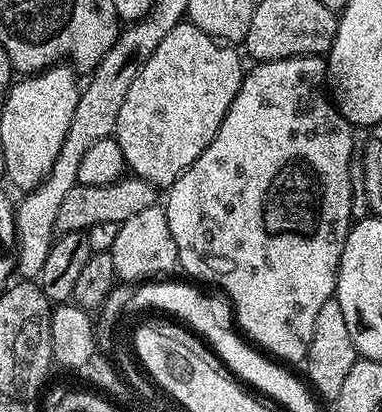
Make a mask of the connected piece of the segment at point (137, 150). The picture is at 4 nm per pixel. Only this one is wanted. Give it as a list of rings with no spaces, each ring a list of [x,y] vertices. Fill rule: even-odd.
[[[190,21],[177,24],[163,38],[161,45],[153,49],[153,57],[145,61],[141,73],[137,73],[133,85],[129,85],[129,93],[125,93],[113,136],[119,143],[124,164],[130,170],[132,167],[138,178],[166,189],[183,176],[185,169],[189,169],[197,157],[201,157],[217,129],[221,129],[221,121],[225,121],[225,113],[229,113],[233,97],[237,97],[243,84],[245,66],[235,51],[238,50],[234,46],[224,45]]]

